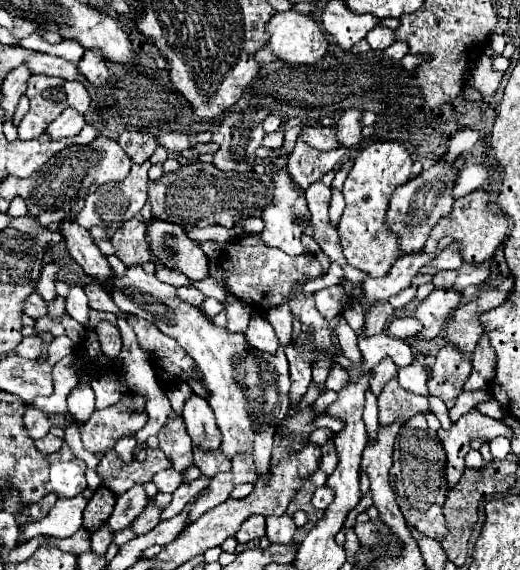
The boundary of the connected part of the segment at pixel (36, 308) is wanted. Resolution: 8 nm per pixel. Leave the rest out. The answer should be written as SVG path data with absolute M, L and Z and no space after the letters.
M33 292L31 296L25 298L25 302L23 302L23 312L25 312L27 316L31 316L31 318L41 318L41 316L47 314L47 304L45 304L45 300L43 300L37 292Z

